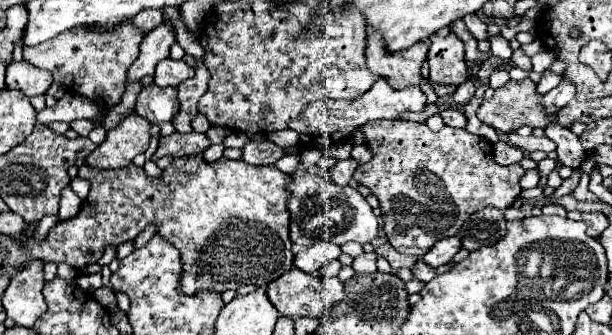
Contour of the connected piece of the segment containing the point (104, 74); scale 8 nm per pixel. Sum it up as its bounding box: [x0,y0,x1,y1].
[24,21,144,109]

